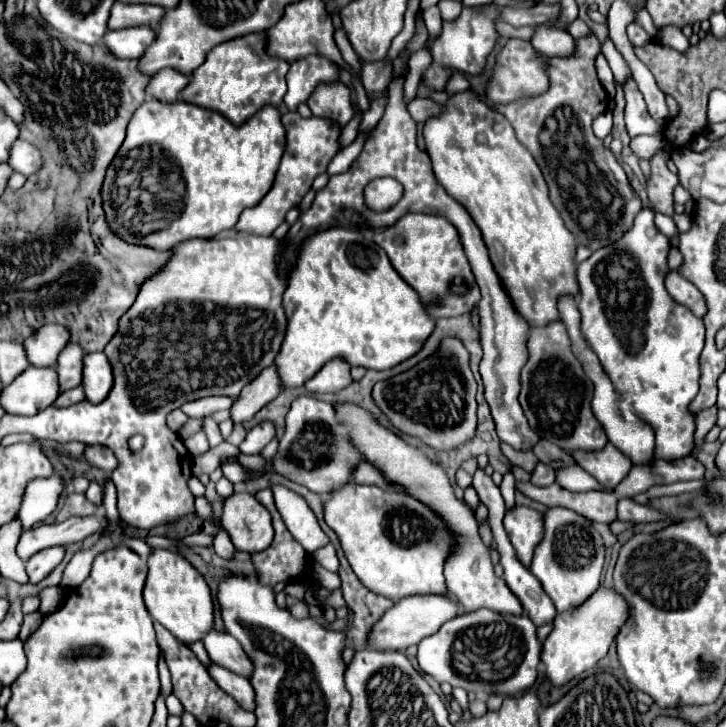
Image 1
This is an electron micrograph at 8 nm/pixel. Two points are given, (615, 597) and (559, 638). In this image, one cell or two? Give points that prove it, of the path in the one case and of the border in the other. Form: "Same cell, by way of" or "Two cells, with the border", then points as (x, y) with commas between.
Same cell, by way of (587, 616)

